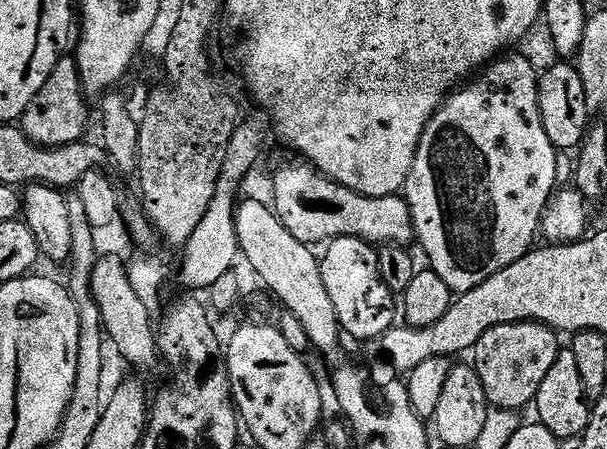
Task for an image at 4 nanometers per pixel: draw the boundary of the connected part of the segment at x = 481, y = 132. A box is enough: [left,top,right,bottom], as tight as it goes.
[402,54,558,294]

